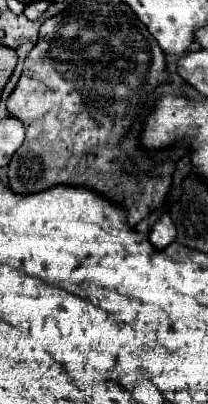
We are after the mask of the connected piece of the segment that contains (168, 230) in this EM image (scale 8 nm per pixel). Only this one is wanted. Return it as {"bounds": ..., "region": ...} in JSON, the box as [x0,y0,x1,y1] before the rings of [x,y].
{"bounds":[151,212,177,248],"region":[[[165,212],[153,226],[151,230],[151,242],[155,248],[163,248],[167,244],[171,244],[175,240],[177,232],[175,232],[175,224],[171,220],[171,216]]]}

